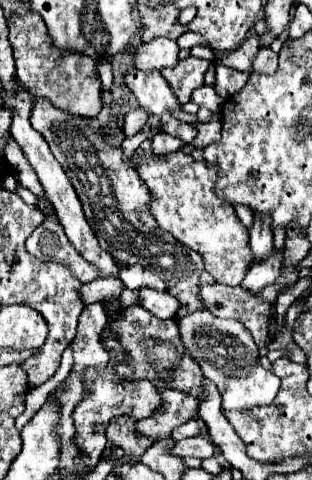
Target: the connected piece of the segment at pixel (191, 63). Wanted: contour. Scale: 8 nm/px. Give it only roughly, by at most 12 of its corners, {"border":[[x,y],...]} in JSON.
{"border":[[189,56],[161,74],[181,104],[203,86],[211,62]]}

